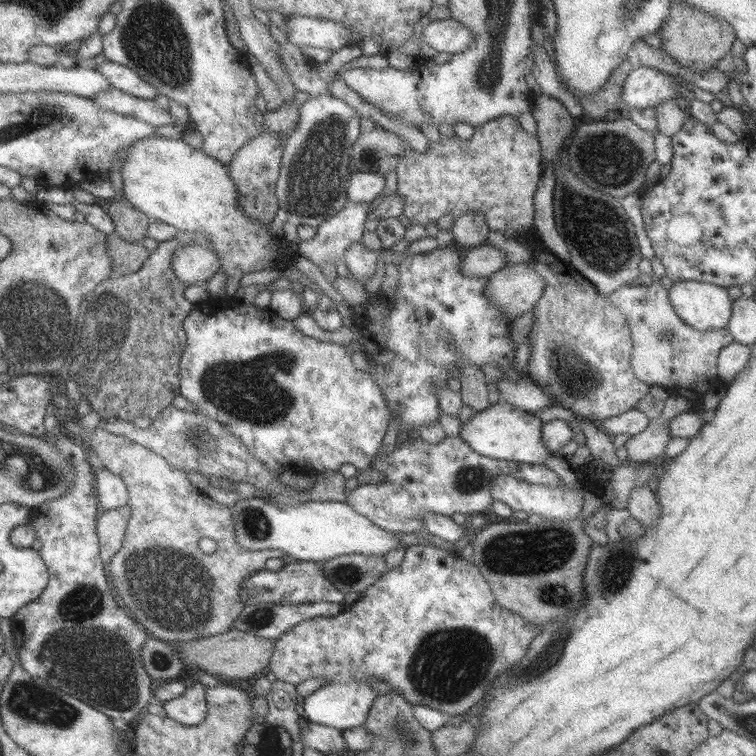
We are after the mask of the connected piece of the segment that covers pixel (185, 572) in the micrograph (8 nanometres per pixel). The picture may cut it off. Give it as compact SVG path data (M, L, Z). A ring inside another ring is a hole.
M99 425L90 437L90 447L103 466L126 480L130 492L132 517L124 545L107 565L121 605L147 628L151 636L167 642L193 642L233 630L234 620L247 608L239 598L239 586L243 586L245 578L265 570L269 558L289 561L289 555L279 549L254 551L243 548L238 543L232 508L213 500L203 489L191 484L184 470L173 466L158 452ZM207 537L217 543L214 553L205 554L199 548L201 538Z

